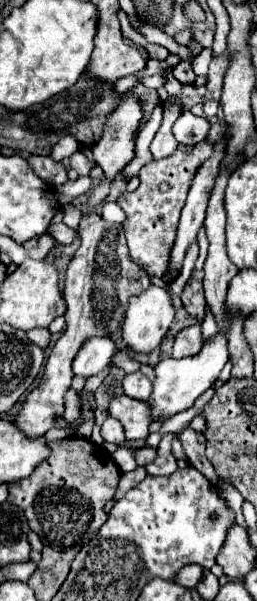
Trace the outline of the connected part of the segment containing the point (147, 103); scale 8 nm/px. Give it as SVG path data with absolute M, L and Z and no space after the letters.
M137 82L137 85L131 88L127 94L135 96L135 98L143 104L143 124L141 124L141 126L145 126L145 122L147 122L149 116L151 116L151 112L155 110L155 106L161 104L161 98L159 98L157 90L143 86L143 82Z

